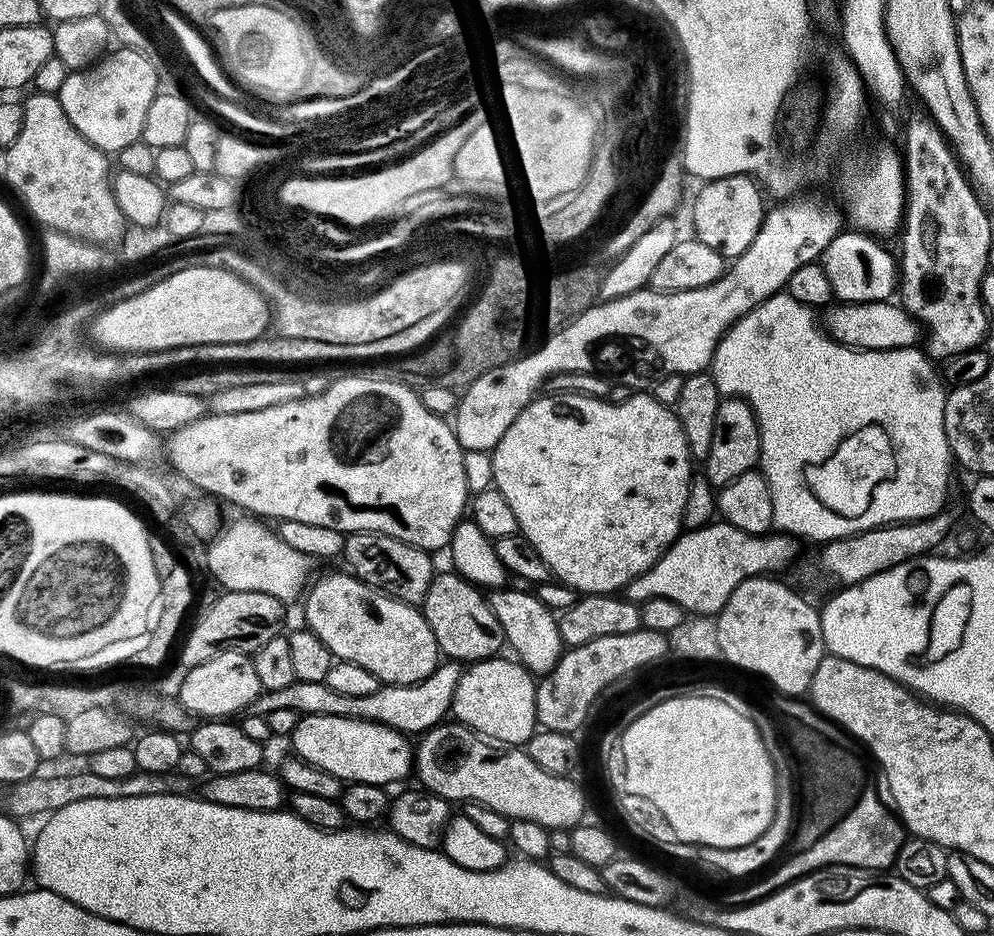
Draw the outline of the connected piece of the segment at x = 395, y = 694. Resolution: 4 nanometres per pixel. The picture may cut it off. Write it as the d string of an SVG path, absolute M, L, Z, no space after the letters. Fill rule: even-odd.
M444 662L424 680L413 684L381 683L370 694L338 694L330 690L325 681L304 682L295 680L282 690L264 692L251 704L253 713L267 714L270 710L294 710L301 716L341 716L355 720L369 720L382 726L390 726L405 734L423 734L436 727L451 713L452 699L460 681L462 668L456 662ZM445 715L445 716L444 716Z

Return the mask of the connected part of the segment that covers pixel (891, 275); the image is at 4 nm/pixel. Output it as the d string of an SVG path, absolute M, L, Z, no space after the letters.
M841 230L826 246L818 263L826 270L826 278L830 278L832 295L837 301L846 304L858 302L891 301L898 292L898 260L883 248L877 237L867 232Z

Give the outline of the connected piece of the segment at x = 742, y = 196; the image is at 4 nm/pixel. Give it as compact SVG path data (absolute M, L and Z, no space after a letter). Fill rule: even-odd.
M727 176L709 180L703 185L694 207L694 230L696 239L706 242L725 258L740 256L754 242L766 215L762 188L753 177ZM760 192L761 196L760 197Z

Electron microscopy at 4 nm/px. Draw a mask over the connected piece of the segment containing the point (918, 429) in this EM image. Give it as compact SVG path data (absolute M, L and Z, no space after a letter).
M781 290L775 296L766 298L754 310L750 310L744 317L729 328L727 334L720 339L720 344L716 348L715 354L712 355L712 362L710 365L710 374L714 378L714 382L718 386L718 390L728 398L739 398L745 400L747 404L756 412L756 421L760 427L760 463L759 467L762 469L764 476L768 480L770 486L770 494L774 502L774 525L781 533L803 538L805 536L808 540L832 541L841 540L847 536L856 536L860 532L870 531L872 528L882 528L885 525L903 524L907 521L918 521L924 517L931 516L934 512L932 507L932 500L944 500L948 496L948 483L952 480L952 468L954 469L954 461L952 458L952 451L946 442L946 430L944 429L944 398L946 395L946 388L943 388L936 380L931 380L933 365L930 363L929 357L923 351L919 352L919 347L913 346L910 348L891 348L890 350L870 350L869 352L862 352L858 348L848 348L844 344L838 344L827 331L818 323L818 316L811 308L800 304L794 297L789 296L787 291Z

